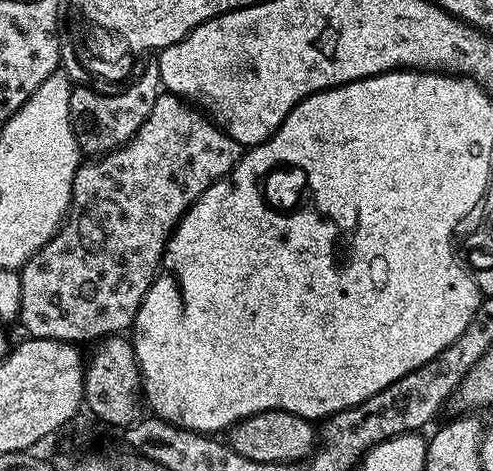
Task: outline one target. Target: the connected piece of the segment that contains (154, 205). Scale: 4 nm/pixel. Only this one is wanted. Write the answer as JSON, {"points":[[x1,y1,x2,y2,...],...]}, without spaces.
{"points":[[162,94,154,102,154,110,146,117,146,122,138,126,138,130,130,142,126,142,122,147,115,148,105,156,89,159,81,163,80,169,74,174,72,183,72,205,68,207,68,214,64,217,64,223,60,229,52,235,50,242,42,246,29,258,23,268,19,269,20,281,22,282,22,306,20,307,19,323,24,324,24,328,29,337,34,340,61,340,67,344,79,345,80,340,99,341,105,336,113,334,124,334,129,331,138,314,138,306,150,290,150,286,156,281,156,273,160,270,160,263,164,257,164,248,168,245,168,239,172,237,172,231,178,226,178,222,198,202,198,198,214,182,218,182,223,176,235,166,242,155,242,145,230,134,223,132,219,124,213,122,199,107,193,106,189,101,171,94]]}

